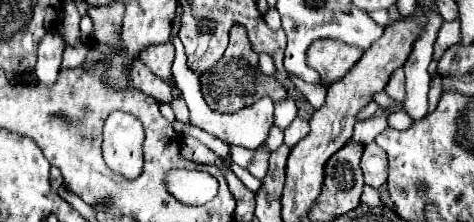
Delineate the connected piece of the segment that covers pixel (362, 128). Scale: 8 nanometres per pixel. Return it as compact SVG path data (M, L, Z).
M384 111L384 113L378 115L378 117L370 117L370 119L358 121L352 139L358 141L358 143L364 143L364 145L372 143L374 137L386 129L386 117L388 117L390 113L392 113L392 111Z

